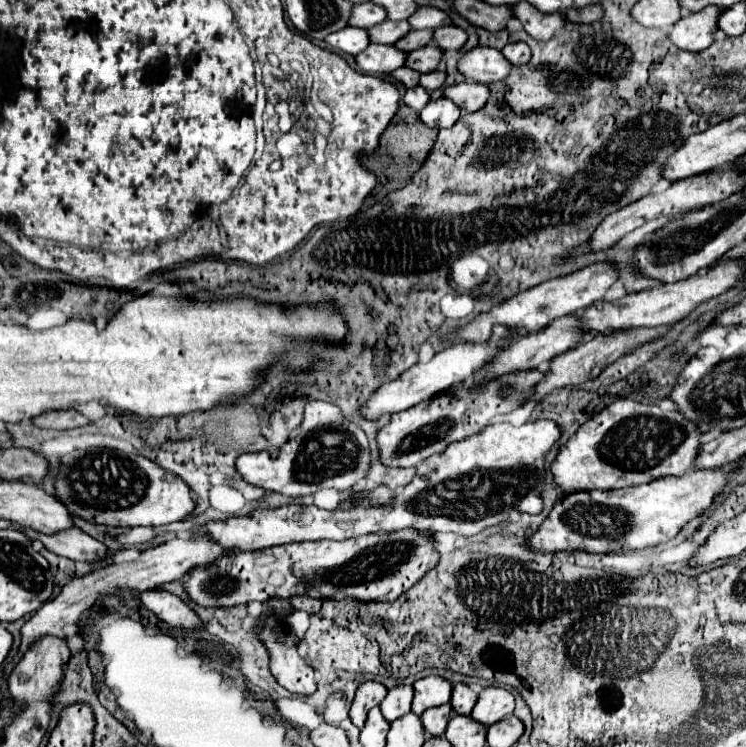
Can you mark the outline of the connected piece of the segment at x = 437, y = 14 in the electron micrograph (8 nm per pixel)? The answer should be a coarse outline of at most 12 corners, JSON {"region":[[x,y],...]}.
{"region":[[421,7],[407,21],[411,29],[451,25],[435,7]]}

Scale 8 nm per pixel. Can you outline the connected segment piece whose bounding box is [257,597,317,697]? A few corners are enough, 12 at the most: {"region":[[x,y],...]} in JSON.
{"region":[[273,597],[263,603],[257,637],[275,681],[295,695],[317,691],[315,671],[299,655],[301,639],[281,615],[293,607]]}

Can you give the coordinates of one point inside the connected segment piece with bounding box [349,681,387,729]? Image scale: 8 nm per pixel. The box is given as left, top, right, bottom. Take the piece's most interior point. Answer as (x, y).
(370, 694)

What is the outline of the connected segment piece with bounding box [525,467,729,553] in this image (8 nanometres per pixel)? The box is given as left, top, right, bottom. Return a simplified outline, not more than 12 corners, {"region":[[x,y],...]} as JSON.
{"region":[[729,471],[579,491],[525,545],[609,553],[673,539]]}

